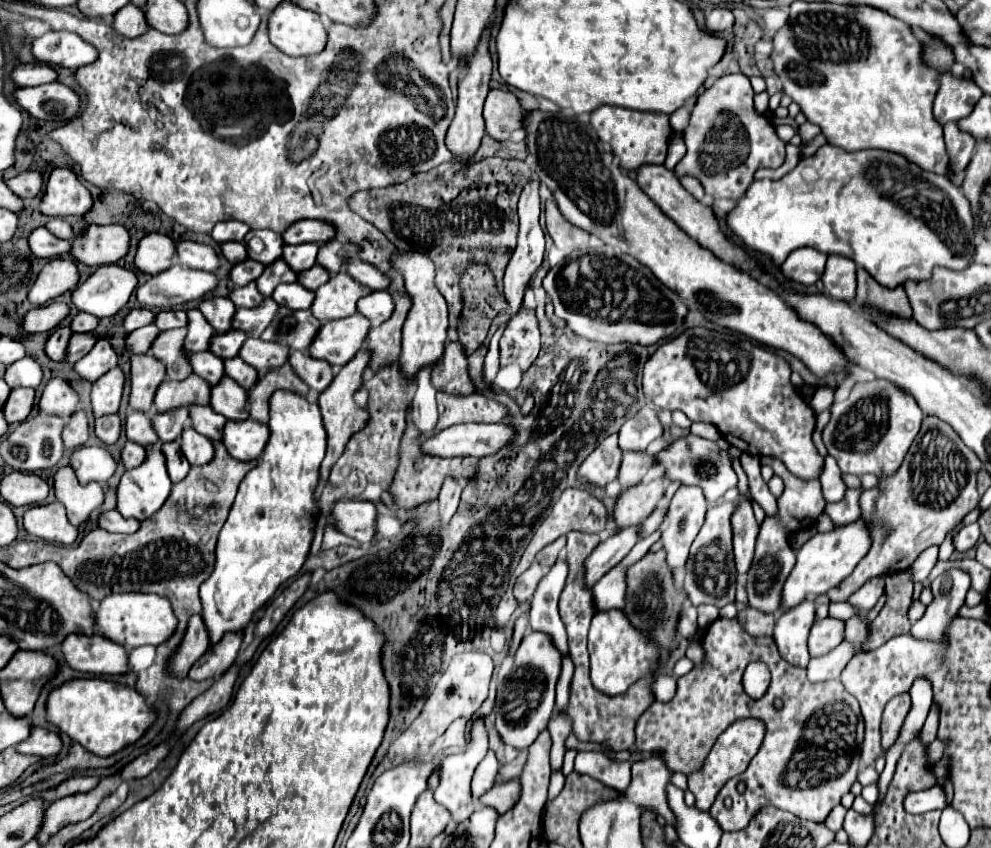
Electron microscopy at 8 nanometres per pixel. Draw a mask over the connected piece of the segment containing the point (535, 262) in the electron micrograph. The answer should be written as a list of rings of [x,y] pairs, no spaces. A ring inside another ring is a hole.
[[[533,178],[523,186],[523,192],[519,196],[519,236],[517,236],[517,250],[513,252],[507,270],[505,270],[505,278],[503,278],[503,294],[507,304],[511,306],[511,314],[517,314],[517,310],[521,308],[523,296],[525,296],[525,288],[531,282],[533,274],[539,270],[539,266],[543,264],[543,252],[545,252],[545,236],[543,230],[539,226],[539,180]]]

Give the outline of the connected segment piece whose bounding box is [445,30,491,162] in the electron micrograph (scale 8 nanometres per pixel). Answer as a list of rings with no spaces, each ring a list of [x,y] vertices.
[[[489,30],[483,32],[481,42],[477,44],[477,50],[473,52],[473,58],[469,58],[467,62],[467,70],[463,74],[463,78],[459,80],[459,98],[457,98],[457,112],[455,118],[447,130],[447,146],[449,150],[457,156],[457,160],[463,162],[461,154],[475,154],[481,138],[485,136],[485,122],[483,122],[483,102],[487,98],[489,92],[489,80],[491,80],[491,54],[489,54]]]

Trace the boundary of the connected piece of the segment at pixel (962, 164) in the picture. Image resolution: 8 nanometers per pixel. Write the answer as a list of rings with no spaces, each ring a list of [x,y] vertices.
[[[947,122],[945,124],[945,144],[947,144],[947,152],[949,158],[953,160],[953,170],[959,174],[967,168],[975,144],[973,138],[969,138],[969,134],[965,134],[963,130],[957,130],[957,122]]]

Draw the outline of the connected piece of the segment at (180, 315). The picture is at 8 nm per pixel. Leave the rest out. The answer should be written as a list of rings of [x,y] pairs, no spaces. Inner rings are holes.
[[[167,310],[167,312],[159,312],[157,314],[157,322],[155,326],[165,332],[165,330],[171,330],[171,328],[181,328],[181,326],[187,326],[187,314],[183,310]]]

